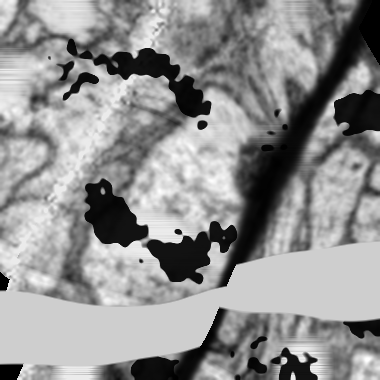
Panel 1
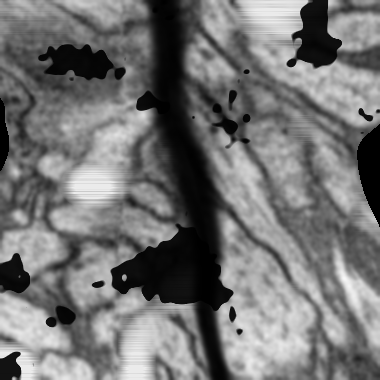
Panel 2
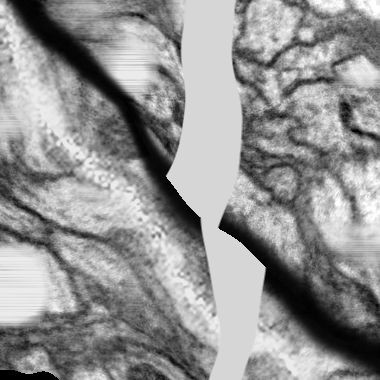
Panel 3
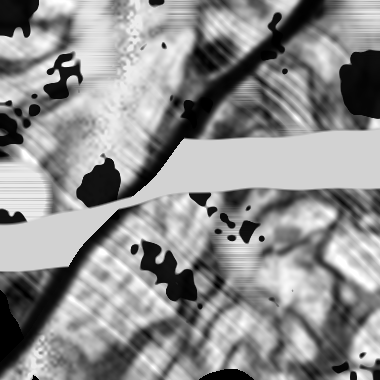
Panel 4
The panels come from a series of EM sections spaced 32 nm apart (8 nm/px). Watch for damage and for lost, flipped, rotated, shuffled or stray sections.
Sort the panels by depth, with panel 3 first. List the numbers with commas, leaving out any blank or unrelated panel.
3, 1, 4, 2

